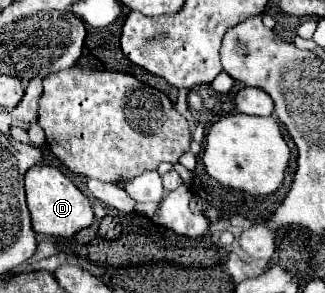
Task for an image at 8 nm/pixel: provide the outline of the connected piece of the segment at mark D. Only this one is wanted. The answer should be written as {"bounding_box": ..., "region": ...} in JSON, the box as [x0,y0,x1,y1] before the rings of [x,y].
{"bounding_box":[24,167,94,237],"region":[[[32,167],[24,179],[26,187],[26,201],[32,215],[32,227],[36,233],[42,235],[56,235],[56,237],[70,237],[76,231],[92,225],[94,211],[90,201],[76,189],[76,185],[56,167]]]}

